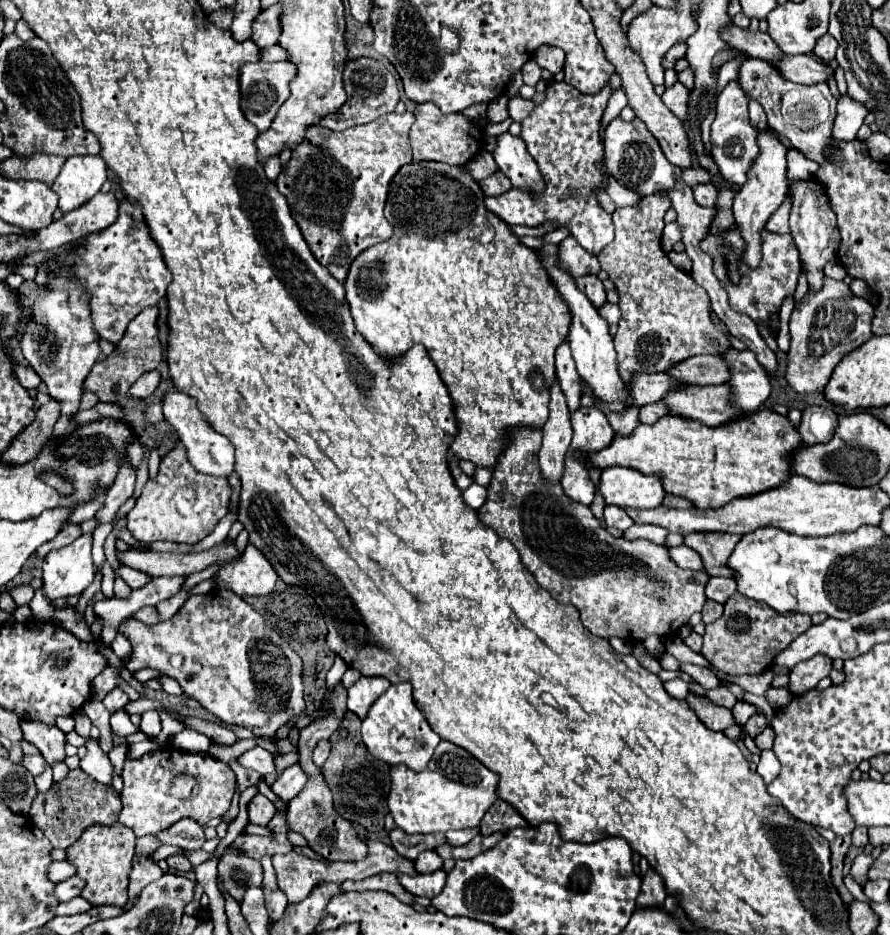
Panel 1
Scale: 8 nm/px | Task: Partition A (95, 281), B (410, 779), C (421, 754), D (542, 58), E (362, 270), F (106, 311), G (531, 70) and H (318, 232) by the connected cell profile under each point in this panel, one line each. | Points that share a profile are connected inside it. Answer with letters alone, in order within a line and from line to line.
A F
B
C
D
E
G
H

